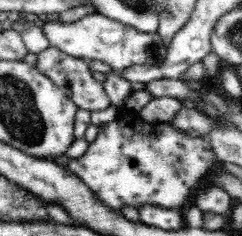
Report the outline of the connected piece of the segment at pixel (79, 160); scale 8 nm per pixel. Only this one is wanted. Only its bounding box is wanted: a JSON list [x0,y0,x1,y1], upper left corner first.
[61,108,223,216]

